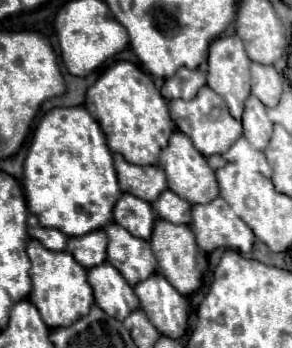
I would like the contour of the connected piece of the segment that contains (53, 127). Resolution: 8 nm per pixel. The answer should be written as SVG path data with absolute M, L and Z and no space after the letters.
M56 107L44 115L34 131L24 161L24 195L40 225L78 237L102 229L112 221L112 209L122 195L106 137L84 107Z

